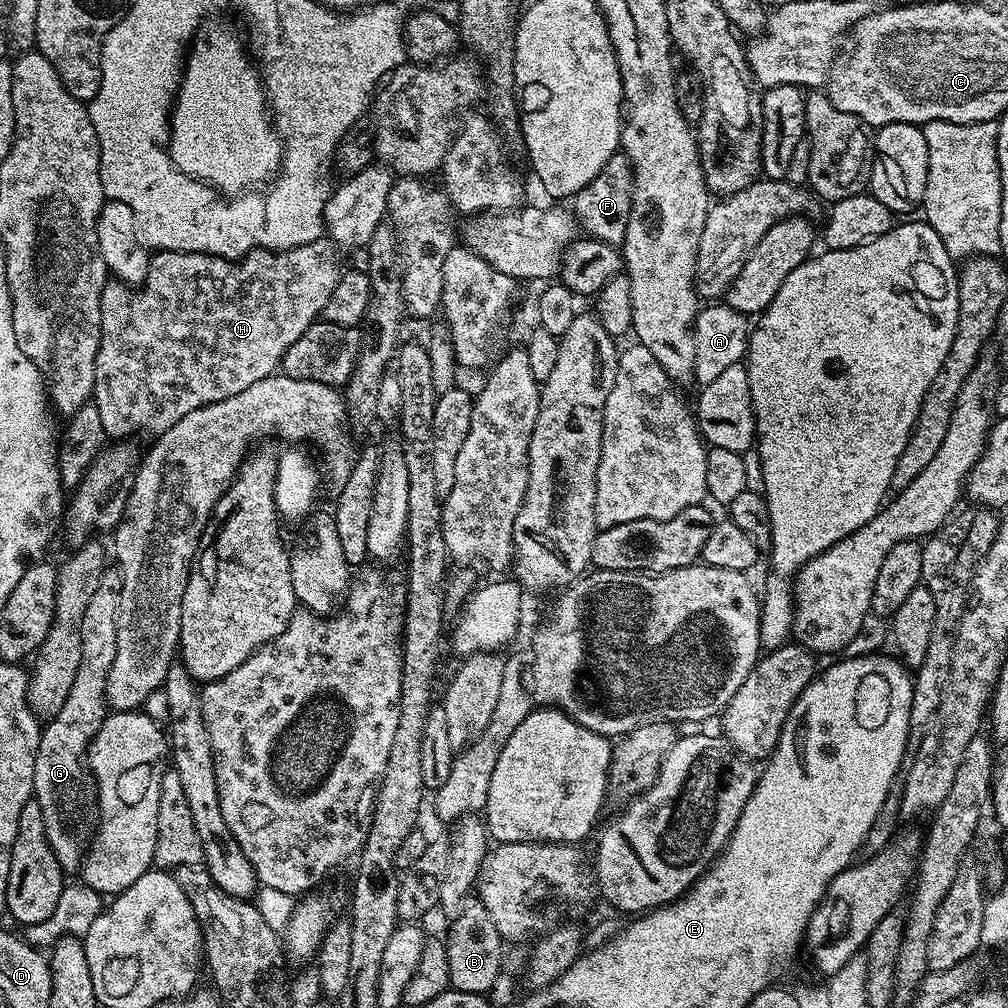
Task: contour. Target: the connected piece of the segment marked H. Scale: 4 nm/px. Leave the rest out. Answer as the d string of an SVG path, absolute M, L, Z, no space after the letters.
M327 238L318 239L312 244L291 248L285 252L269 252L266 248L258 248L237 261L223 260L221 256L207 256L201 252L157 251L155 255L149 259L149 272L139 287L135 288L121 282L108 282L102 290L100 341L94 370L92 400L98 406L98 415L102 417L102 430L105 437L112 442L124 442L129 438L136 438L132 436L142 435L143 432L148 435L148 438L161 436L163 432L170 430L170 426L174 426L174 422L178 422L178 418L186 418L190 410L198 410L207 404L222 402L234 394L242 394L246 386L254 386L254 382L262 382L262 378L273 375L281 367L286 350L311 324L321 319L326 302L330 302L330 294L334 294L334 286L338 286L342 275L341 253Z

